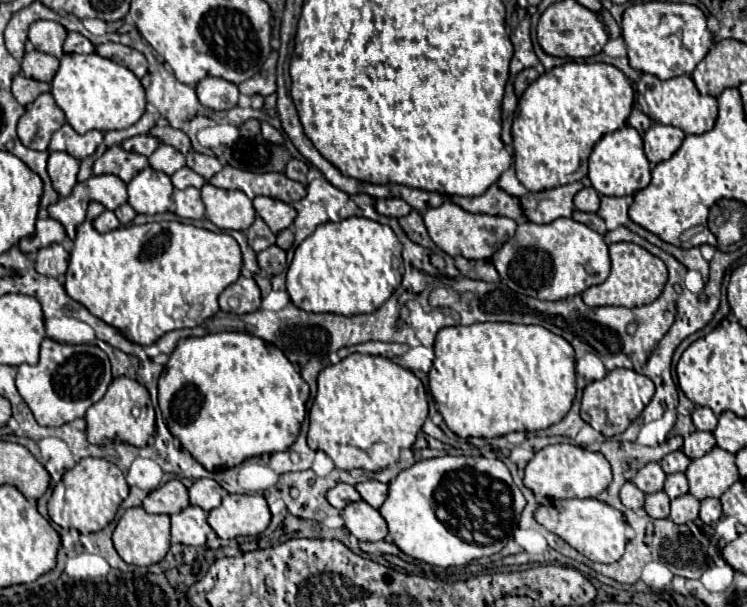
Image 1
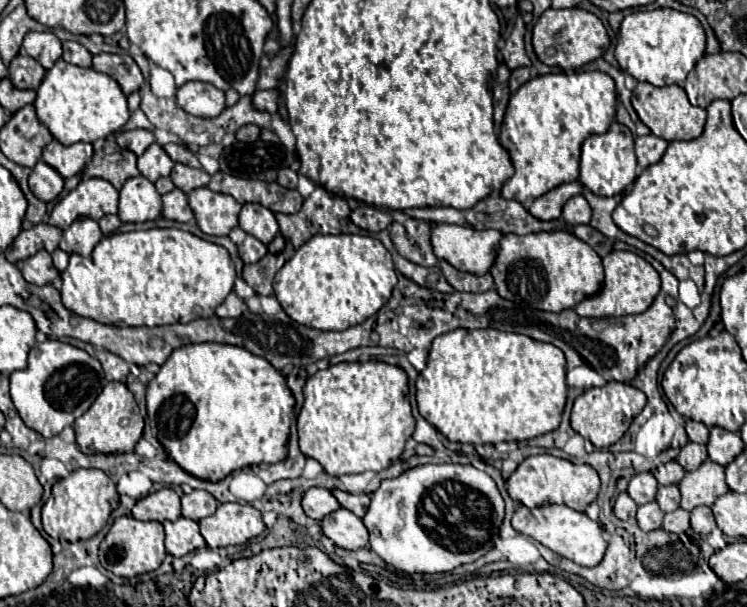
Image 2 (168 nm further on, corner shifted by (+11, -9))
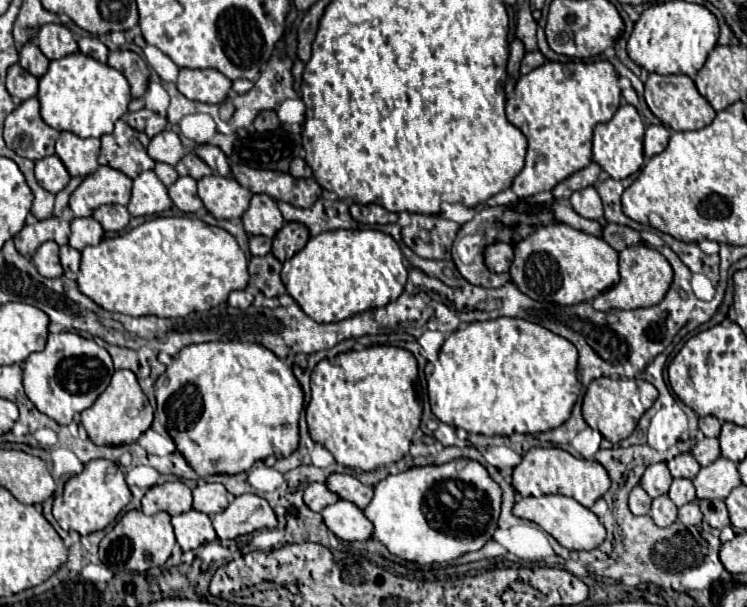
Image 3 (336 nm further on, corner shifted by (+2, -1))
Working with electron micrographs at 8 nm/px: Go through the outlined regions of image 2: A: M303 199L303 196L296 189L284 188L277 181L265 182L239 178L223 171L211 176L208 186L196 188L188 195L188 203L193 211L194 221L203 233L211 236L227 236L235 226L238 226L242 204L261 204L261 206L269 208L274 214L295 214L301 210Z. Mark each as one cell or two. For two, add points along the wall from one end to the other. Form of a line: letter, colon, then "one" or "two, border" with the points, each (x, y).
A: two, border (207, 187), (214, 191), (226, 193), (234, 197), (241, 204)

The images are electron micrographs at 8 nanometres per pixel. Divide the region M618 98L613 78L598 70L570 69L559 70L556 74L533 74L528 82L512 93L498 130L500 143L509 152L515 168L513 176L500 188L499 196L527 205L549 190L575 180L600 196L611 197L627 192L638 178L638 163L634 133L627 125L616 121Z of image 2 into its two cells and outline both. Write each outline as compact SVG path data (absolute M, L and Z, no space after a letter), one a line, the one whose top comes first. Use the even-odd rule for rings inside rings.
M570 69L559 70L556 74L533 74L528 82L512 93L498 130L500 143L509 152L515 168L513 176L500 188L499 196L527 205L561 184L578 180L583 141L593 134L607 132L616 121L618 98L613 78L598 70Z
M614 121L607 132L593 134L583 141L580 149L579 182L594 194L611 197L627 192L637 176L637 157L634 151L634 133L627 125Z

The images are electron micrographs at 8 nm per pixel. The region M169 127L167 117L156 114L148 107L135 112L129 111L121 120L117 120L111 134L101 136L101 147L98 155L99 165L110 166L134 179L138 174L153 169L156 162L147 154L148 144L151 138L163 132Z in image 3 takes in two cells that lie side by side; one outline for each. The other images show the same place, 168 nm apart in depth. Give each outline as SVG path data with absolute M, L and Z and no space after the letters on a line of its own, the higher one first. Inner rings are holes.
M142 107L142 109L135 112L129 111L123 117L123 120L130 128L143 132L150 139L169 127L167 117L156 114L148 107Z
M123 119L117 120L111 134L101 136L99 165L110 166L134 179L156 165L147 154L149 142L146 134L133 130Z

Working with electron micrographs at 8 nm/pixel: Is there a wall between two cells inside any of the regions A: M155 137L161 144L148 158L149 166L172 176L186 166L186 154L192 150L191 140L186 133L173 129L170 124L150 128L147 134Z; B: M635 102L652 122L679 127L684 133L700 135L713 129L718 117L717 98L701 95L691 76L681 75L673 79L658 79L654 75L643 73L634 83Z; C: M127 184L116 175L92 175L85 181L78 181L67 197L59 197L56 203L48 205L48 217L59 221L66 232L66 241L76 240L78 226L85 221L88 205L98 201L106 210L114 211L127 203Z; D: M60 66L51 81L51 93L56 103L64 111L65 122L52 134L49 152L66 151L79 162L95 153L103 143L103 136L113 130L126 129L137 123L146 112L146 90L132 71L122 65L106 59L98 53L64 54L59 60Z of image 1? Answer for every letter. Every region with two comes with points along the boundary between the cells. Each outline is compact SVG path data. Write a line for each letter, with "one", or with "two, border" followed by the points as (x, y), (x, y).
A: two, border (161, 144), (165, 143), (173, 146), (184, 156)
B: one
C: one
D: two, border (65, 122), (77, 132), (83, 133), (87, 130), (96, 129), (103, 135)

